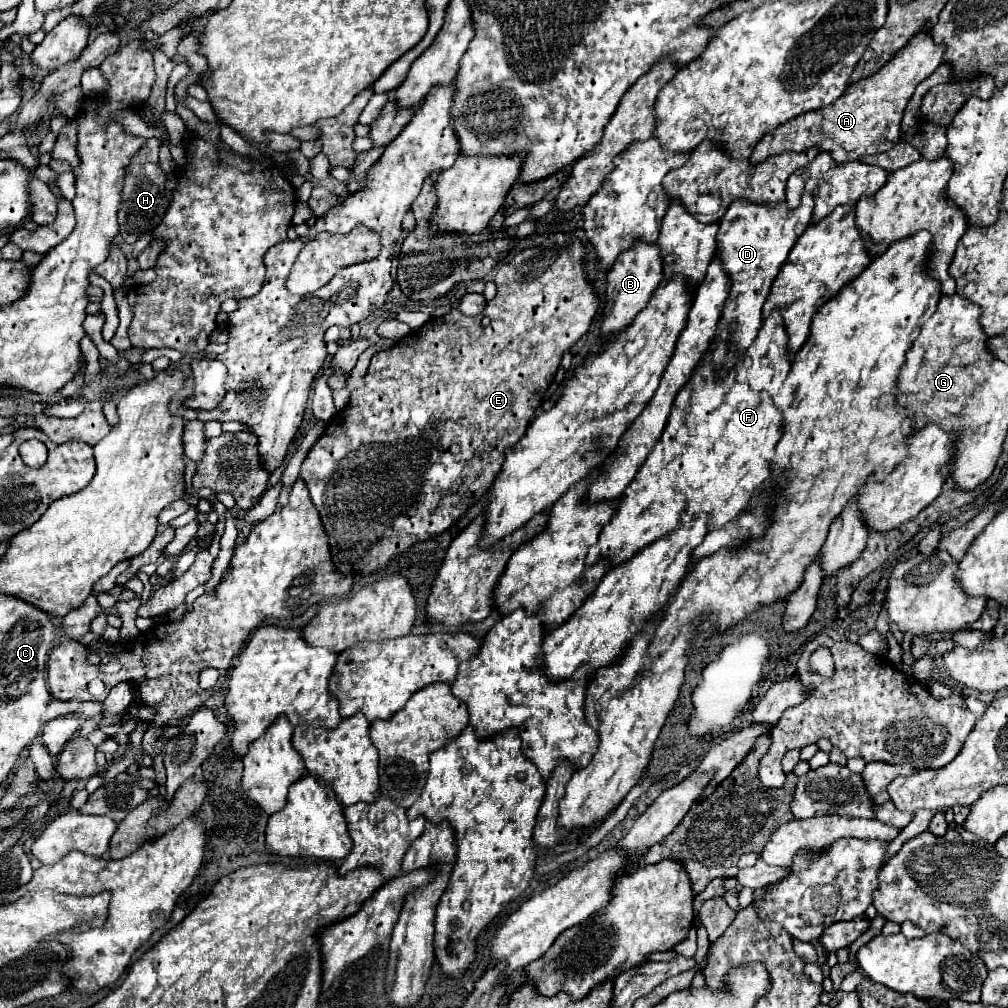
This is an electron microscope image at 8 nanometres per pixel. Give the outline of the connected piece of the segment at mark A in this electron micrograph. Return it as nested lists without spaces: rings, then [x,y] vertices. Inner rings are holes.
[[[920,33],[916,35],[882,71],[874,73],[868,79],[852,83],[846,87],[842,97],[834,101],[830,107],[822,111],[810,111],[810,115],[800,115],[790,123],[778,127],[778,131],[770,131],[762,141],[754,147],[750,155],[752,165],[760,165],[772,155],[782,155],[786,151],[804,151],[808,147],[818,147],[832,155],[836,163],[856,161],[862,155],[876,155],[890,151],[900,137],[900,121],[918,83],[922,83],[928,75],[932,75],[942,63],[944,47],[934,45],[932,35]]]

